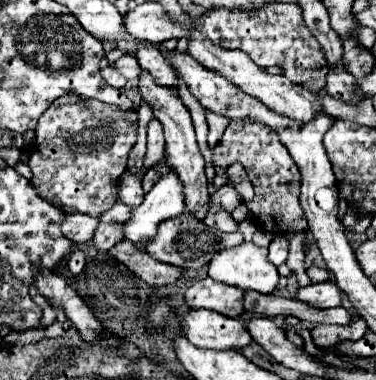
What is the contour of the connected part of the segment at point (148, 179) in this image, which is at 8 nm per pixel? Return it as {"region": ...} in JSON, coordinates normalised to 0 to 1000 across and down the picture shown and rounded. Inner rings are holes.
{"region":[[[426,432],[426,437],[410,437],[399,442],[383,463],[378,463],[378,489],[383,489],[383,505],[399,505],[399,495],[431,468],[441,463],[441,453],[452,453],[452,442],[441,432]]]}

